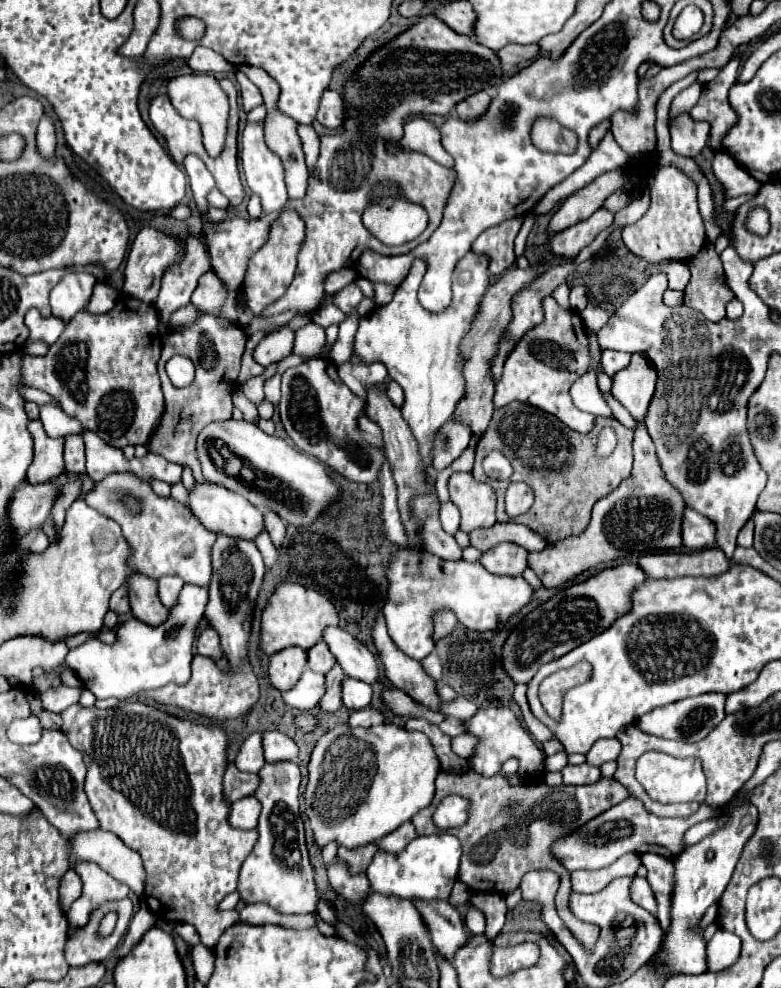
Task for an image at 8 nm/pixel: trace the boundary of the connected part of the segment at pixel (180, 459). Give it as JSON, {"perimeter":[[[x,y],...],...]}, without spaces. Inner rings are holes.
{"perimeter":[[[187,303],[179,307],[179,311],[171,313],[169,327],[175,327],[175,329],[169,333],[163,345],[163,351],[161,351],[161,359],[159,359],[159,377],[161,377],[163,395],[165,395],[165,413],[161,415],[157,429],[153,431],[151,441],[147,441],[145,447],[149,453],[163,455],[165,459],[173,463],[189,467],[197,483],[207,483],[207,479],[201,473],[201,463],[197,459],[197,435],[201,433],[205,425],[213,421],[231,419],[233,415],[233,397],[231,395],[235,387],[239,387],[237,377],[239,377],[239,367],[241,367],[241,357],[245,351],[247,335],[237,325],[231,325],[213,315],[205,315],[193,303]],[[181,327],[187,327],[187,329],[181,329]],[[173,355],[183,355],[191,359],[195,365],[195,379],[185,389],[177,389],[165,373],[165,363]]]}

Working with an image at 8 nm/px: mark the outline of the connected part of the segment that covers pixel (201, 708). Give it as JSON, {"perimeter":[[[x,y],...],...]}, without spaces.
{"perimeter":[[[223,535],[217,537],[213,547],[213,579],[209,585],[209,603],[203,613],[203,621],[213,627],[221,637],[221,651],[229,663],[227,671],[221,671],[211,657],[196,654],[191,663],[191,679],[185,685],[167,685],[155,691],[147,691],[141,697],[151,697],[165,705],[179,705],[195,715],[213,719],[235,719],[247,713],[259,699],[259,681],[249,663],[249,635],[251,613],[259,597],[265,567],[263,557],[255,543],[239,543]]]}

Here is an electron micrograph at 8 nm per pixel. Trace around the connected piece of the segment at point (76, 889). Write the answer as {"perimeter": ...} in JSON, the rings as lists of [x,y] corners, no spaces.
{"perimeter":[[[69,869],[63,877],[61,877],[61,907],[67,913],[71,903],[81,895],[81,877]]]}

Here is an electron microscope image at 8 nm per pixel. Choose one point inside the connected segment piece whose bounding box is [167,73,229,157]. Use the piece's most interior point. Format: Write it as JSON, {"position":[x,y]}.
{"position":[197,96]}

